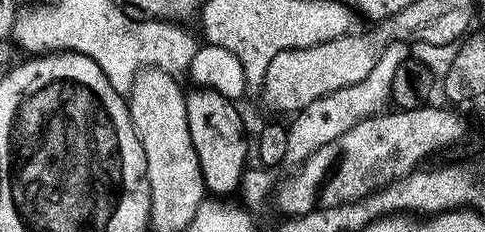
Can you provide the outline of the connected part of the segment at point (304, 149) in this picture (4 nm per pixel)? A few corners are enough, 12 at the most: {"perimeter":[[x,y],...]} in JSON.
{"perimeter":[[389,43],[369,77],[296,112],[284,162],[388,110],[393,73],[409,57]]}

